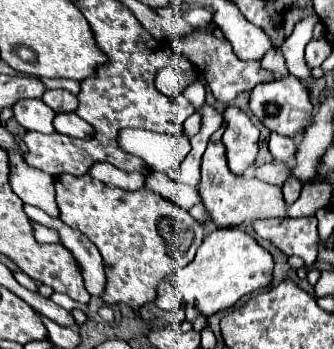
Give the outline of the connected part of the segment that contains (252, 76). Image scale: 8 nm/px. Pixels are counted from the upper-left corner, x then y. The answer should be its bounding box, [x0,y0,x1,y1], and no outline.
[183,23,275,103]

